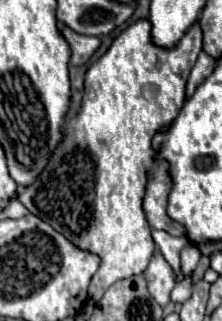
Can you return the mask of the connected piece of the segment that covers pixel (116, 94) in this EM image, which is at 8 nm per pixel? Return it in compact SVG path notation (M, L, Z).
M139 19L121 31L105 55L101 55L87 69L81 109L73 119L65 121L61 143L53 149L47 167L31 185L23 187L23 193L21 189L17 193L17 199L33 215L53 225L53 229L69 237L69 241L75 245L81 245L81 249L89 249L101 257L101 265L89 285L89 295L93 301L99 301L107 287L111 287L115 281L143 273L153 257L153 237L141 209L147 173L153 167L151 139L155 131L163 129L177 117L181 105L185 103L185 85L193 61L197 61L201 51L201 37L203 33L199 21L195 21L185 31L181 41L171 49L153 43L149 19Z

